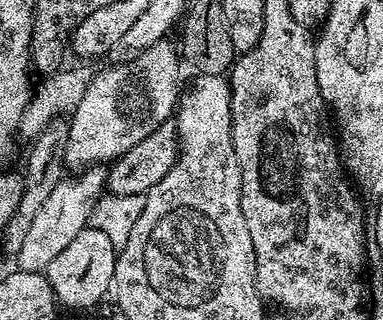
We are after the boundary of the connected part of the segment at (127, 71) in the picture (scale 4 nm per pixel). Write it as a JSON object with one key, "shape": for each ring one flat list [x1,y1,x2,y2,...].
{"shape":[[168,39,160,40,90,79,79,106,69,118,64,163,68,169,77,172,110,163,174,115,179,99,177,79,181,76,182,65,178,49,169,43]]}

